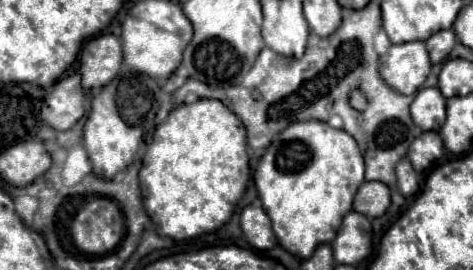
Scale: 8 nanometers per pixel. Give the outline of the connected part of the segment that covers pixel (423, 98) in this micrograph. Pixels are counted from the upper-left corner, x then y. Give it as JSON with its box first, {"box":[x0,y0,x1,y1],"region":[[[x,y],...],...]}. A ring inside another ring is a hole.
{"box":[411,88,445,130],"region":[[[421,88],[411,104],[413,122],[421,130],[439,130],[445,122],[445,98],[437,88]]]}

